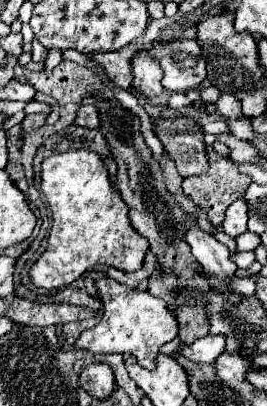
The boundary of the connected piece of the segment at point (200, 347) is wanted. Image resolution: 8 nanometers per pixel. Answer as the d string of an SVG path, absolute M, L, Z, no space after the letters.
M205 335L191 345L183 345L177 337L161 347L160 353L167 355L183 355L195 363L215 363L215 359L223 353L225 337L219 335Z

